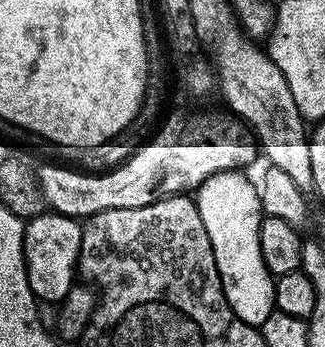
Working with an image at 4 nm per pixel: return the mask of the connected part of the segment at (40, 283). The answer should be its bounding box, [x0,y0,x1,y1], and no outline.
[22,213,82,305]

